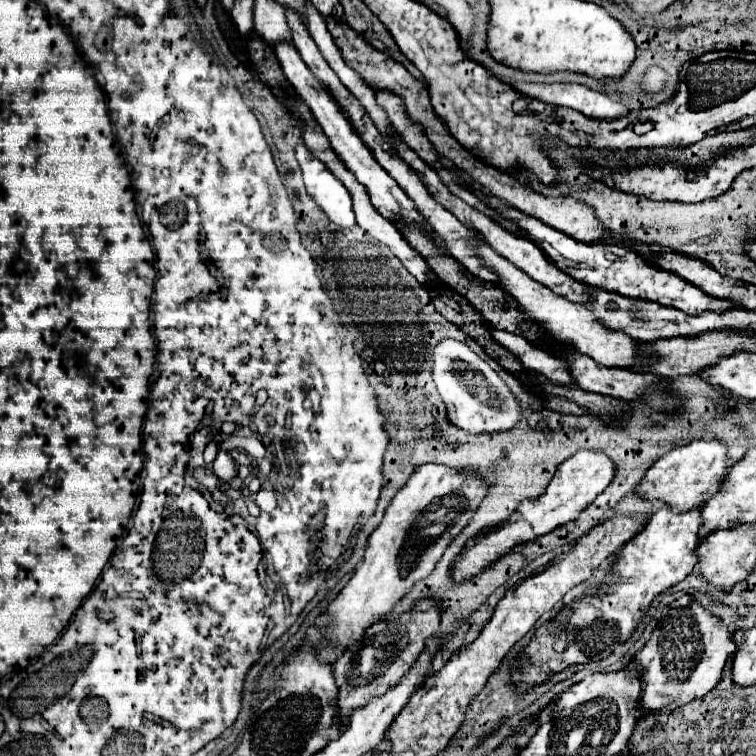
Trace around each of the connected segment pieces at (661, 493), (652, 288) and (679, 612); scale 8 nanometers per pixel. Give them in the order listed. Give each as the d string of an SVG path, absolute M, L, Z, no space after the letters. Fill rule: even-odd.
M701 439L683 447L675 447L667 451L661 459L657 459L645 473L635 493L649 501L665 501L665 505L669 505L671 511L691 511L691 507L703 507L703 503L707 503L707 499L711 499L717 493L717 489L725 481L725 471L727 445L721 441Z
M493 199L493 205L503 217L519 223L521 237L533 239L561 271L569 273L571 277L579 279L581 283L619 293L629 299L647 299L653 303L663 303L663 307L675 307L687 315L699 315L703 311L727 311L727 309L735 307L727 299L715 299L715 297L699 291L699 287L687 283L685 279L679 279L677 275L659 271L657 267L645 263L645 259L641 259L639 255L635 255L633 249L627 249L623 245L613 245L613 243L605 243L603 247L601 247L601 243L595 243L595 245L579 243L579 241L571 239L569 235L563 235L561 231L547 227L543 221L539 221L535 217L527 217L525 213L521 213L509 205L503 205L499 199Z
M691 601L691 605L687 607L673 607L673 605L665 607L661 621L653 629L651 639L635 657L635 663L641 669L639 679L641 679L641 689L643 689L641 691L643 709L657 711L657 713L671 713L677 707L707 695L719 683L721 671L727 659L733 657L733 653L735 653L735 643L729 631L725 629L725 625L717 617L713 617L709 611L705 611L697 601Z

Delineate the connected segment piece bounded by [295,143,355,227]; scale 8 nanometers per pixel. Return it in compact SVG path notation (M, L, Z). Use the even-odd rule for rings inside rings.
M303 143L295 147L295 157L301 165L305 189L327 213L327 217L339 227L353 227L355 215L351 207L351 195L345 185L327 169L325 163L315 159Z

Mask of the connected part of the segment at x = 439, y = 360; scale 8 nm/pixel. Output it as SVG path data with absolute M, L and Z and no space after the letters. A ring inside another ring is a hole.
M445 339L433 349L433 381L447 405L447 417L453 425L469 431L471 435L481 433L503 433L519 425L523 419L523 407L511 393L497 371L473 353L465 343Z

